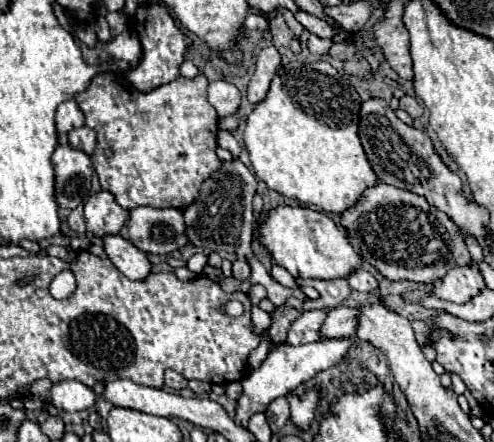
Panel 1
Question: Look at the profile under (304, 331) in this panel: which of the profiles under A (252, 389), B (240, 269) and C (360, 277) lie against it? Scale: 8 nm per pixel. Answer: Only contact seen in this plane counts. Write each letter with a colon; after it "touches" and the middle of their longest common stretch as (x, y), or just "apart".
A: touches (303, 343)
B: apart
C: apart

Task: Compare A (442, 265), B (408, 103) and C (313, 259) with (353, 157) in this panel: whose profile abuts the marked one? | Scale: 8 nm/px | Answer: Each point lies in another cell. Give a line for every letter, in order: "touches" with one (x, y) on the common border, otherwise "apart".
A: touches (359, 197)
B: apart
C: touches (312, 207)

